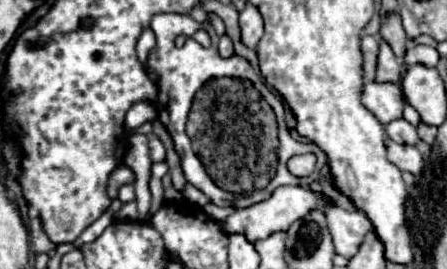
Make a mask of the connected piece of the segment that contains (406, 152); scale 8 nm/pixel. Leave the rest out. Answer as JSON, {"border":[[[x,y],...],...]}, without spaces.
{"border":[[[389,138],[385,140],[385,146],[387,146],[387,160],[391,164],[395,164],[399,170],[411,172],[415,176],[421,174],[423,158],[417,148],[407,146],[407,144],[393,144],[393,140],[389,140]]]}

